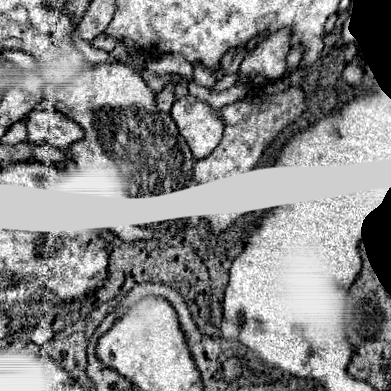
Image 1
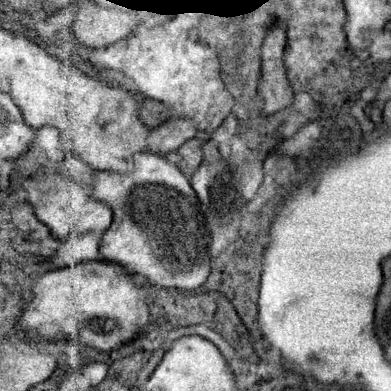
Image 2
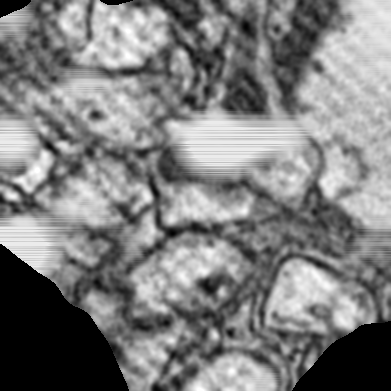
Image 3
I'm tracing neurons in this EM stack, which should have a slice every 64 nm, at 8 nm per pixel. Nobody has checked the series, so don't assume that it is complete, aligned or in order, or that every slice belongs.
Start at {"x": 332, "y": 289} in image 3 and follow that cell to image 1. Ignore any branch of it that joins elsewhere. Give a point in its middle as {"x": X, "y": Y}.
{"x": 147, "y": 345}

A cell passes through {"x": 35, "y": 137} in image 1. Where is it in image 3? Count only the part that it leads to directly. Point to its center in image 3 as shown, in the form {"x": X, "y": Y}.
{"x": 106, "y": 192}

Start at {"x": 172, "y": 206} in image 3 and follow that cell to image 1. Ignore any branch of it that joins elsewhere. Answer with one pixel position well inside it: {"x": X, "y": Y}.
{"x": 132, "y": 160}

